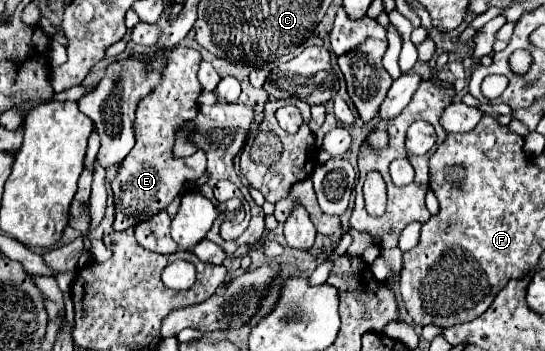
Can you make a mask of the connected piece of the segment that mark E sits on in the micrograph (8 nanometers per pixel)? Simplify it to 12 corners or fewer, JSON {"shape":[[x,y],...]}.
{"shape":[[174,47],[140,101],[136,145],[112,183],[124,231],[202,177],[206,155],[174,159],[198,113],[202,55]]}

